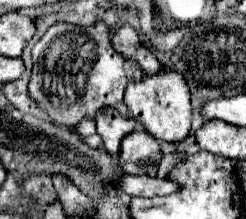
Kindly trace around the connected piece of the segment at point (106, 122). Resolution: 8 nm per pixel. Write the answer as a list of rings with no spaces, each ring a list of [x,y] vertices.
[[[101,108],[95,114],[95,120],[97,134],[103,138],[103,144],[109,154],[119,154],[119,144],[123,136],[137,128],[137,122],[133,118],[123,118],[119,112],[115,112],[115,108]]]

